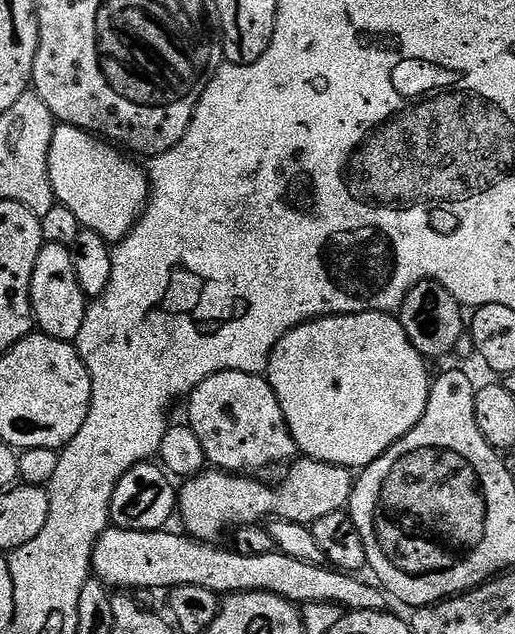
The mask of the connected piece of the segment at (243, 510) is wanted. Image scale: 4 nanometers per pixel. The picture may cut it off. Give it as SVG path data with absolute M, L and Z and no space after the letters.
M301 457L286 471L289 472L285 480L277 488L260 483L262 480L257 477L216 469L206 469L184 480L179 487L179 519L181 515L184 530L198 541L217 541L224 531L229 533L238 527L261 525L274 517L283 522L312 525L319 517L327 517L327 513L348 508L355 482L350 468Z

